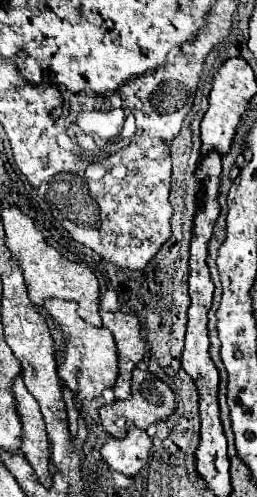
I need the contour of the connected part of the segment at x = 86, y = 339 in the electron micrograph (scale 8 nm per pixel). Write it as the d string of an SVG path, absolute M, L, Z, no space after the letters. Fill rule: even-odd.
M47 300L43 306L55 322L63 328L65 336L65 350L63 354L57 354L57 370L59 378L73 390L77 400L93 400L99 398L107 388L115 386L117 380L117 346L113 340L113 334L105 328L95 328L87 322L83 322L77 314L77 304L67 300Z

